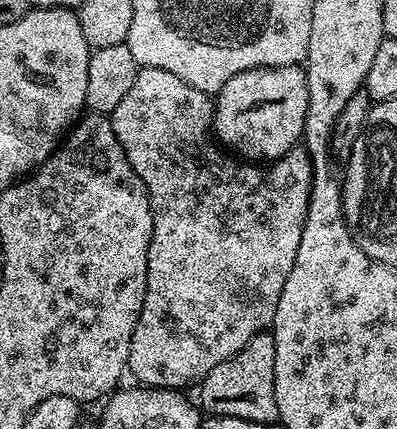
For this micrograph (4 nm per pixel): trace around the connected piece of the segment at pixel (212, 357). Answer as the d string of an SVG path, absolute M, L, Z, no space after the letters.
M160 67L139 68L136 83L128 90L128 95L120 99L119 105L109 114L112 131L116 131L116 139L120 139L120 147L124 147L124 155L128 155L128 163L132 163L132 171L140 175L144 187L150 196L152 207L152 239L148 247L148 275L146 276L146 294L144 307L140 311L140 319L136 323L136 331L132 331L132 343L128 351L128 373L134 376L139 386L151 389L185 390L185 385L197 386L212 371L212 367L224 363L224 359L232 359L236 351L248 343L256 334L269 330L274 323L276 303L280 303L280 291L284 291L284 282L288 279L288 271L296 263L296 251L300 248L300 235L304 232L304 219L308 211L308 203L312 195L312 179L314 168L312 159L305 148L289 149L277 161L269 163L247 163L237 156L220 148L212 130L214 127L214 103L211 94L196 91L184 79L172 75L172 71L164 71Z

